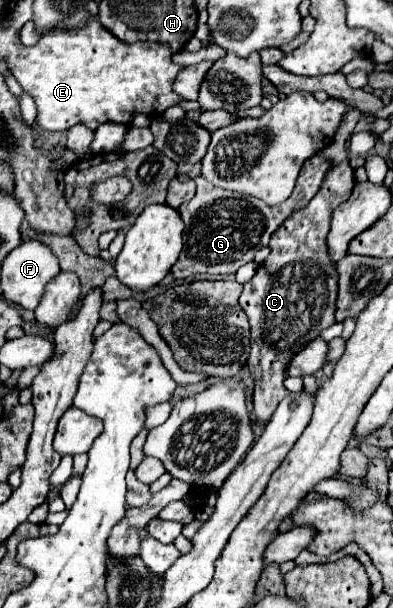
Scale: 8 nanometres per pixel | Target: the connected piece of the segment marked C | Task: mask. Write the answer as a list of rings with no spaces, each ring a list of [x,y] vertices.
[[[351,108],[337,130],[333,142],[323,150],[331,158],[333,166],[323,180],[321,190],[315,198],[289,216],[271,236],[271,254],[257,268],[257,274],[243,286],[239,304],[249,318],[251,326],[251,352],[247,366],[255,376],[253,410],[259,422],[267,422],[275,412],[277,404],[289,394],[283,386],[287,362],[303,348],[309,340],[317,338],[321,330],[335,324],[335,298],[337,298],[337,276],[335,264],[327,256],[327,232],[331,214],[337,204],[343,204],[353,190],[355,176],[349,166],[349,154],[345,142],[353,134],[359,122],[359,110]]]

